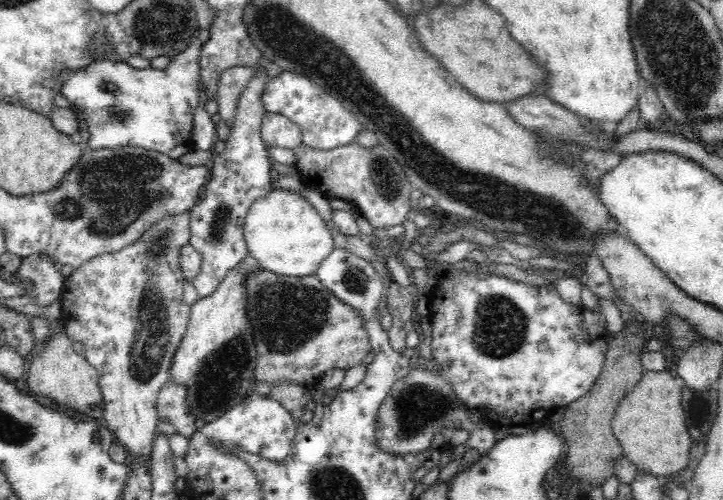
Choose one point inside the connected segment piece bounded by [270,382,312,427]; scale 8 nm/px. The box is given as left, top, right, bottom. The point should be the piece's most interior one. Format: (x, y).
(294, 398)

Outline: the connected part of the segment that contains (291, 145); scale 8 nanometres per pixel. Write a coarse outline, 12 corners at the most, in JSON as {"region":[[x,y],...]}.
{"region":[[266,113],[261,137],[267,146],[294,149],[300,127],[288,117]]}

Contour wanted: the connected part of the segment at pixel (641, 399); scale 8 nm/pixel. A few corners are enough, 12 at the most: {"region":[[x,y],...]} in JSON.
{"region":[[644,371],[616,407],[624,457],[659,479],[688,462],[683,380]]}

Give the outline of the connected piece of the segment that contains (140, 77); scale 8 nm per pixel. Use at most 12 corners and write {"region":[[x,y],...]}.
{"region":[[196,35],[165,70],[95,61],[61,94],[87,151],[195,149]]}

